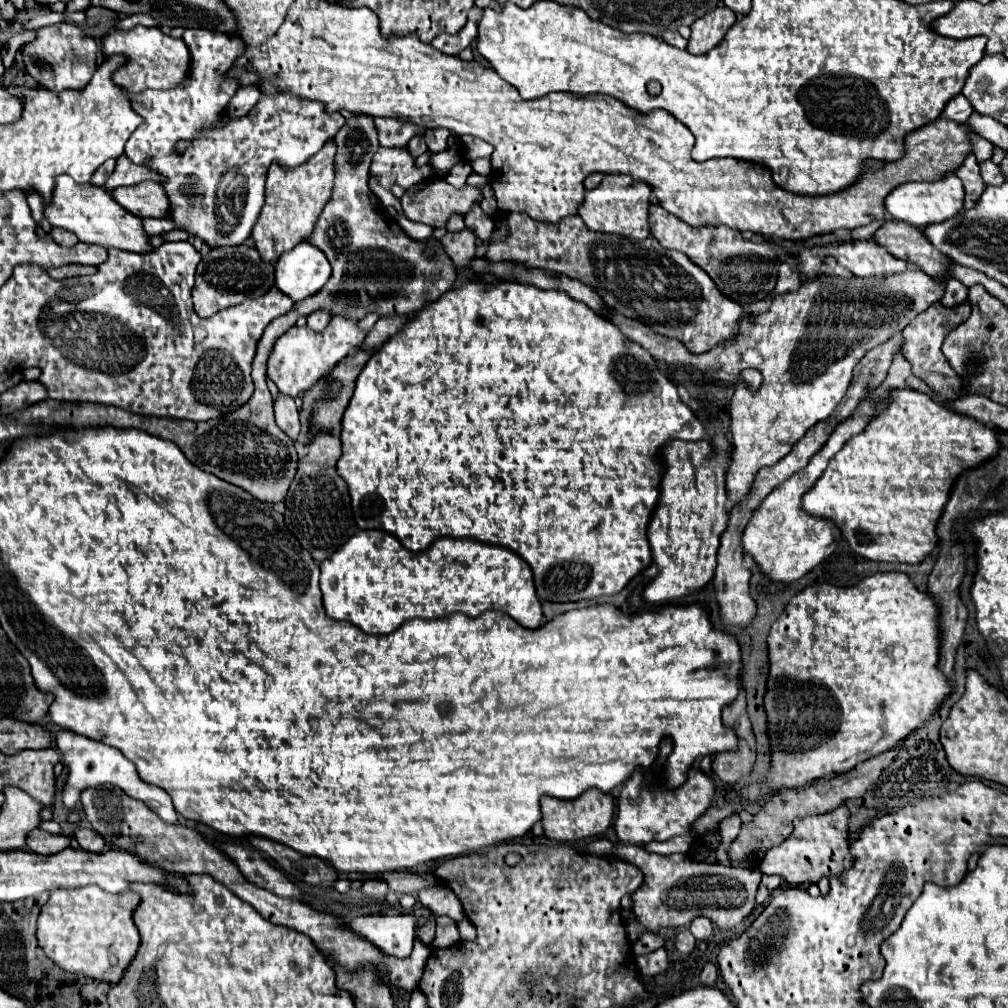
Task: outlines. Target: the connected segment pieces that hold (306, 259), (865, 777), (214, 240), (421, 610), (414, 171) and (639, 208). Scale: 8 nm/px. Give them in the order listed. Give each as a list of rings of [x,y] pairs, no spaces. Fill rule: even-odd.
[[[299,242],[275,264],[275,286],[293,302],[301,302],[329,280],[331,266],[319,248]]]
[[[889,750],[885,754],[879,754],[863,764],[859,764],[857,768],[849,770],[847,774],[839,774],[835,778],[821,778],[815,780],[813,784],[805,786],[805,788],[783,788],[779,792],[775,792],[771,798],[767,798],[765,806],[753,816],[751,822],[745,822],[741,826],[739,836],[729,844],[729,860],[731,866],[739,866],[739,868],[749,868],[749,870],[757,870],[759,868],[759,858],[773,846],[781,844],[791,832],[793,832],[793,820],[801,818],[801,816],[813,816],[813,814],[827,814],[831,810],[835,810],[837,806],[841,806],[845,800],[849,798],[859,798],[865,794],[865,790],[875,784],[879,772],[883,772],[883,764],[887,764],[887,760],[891,760],[891,756],[895,754],[895,750]]]
[[[185,30],[183,40],[191,52],[189,74],[183,82],[179,82],[171,90],[145,90],[139,94],[129,94],[131,108],[143,118],[139,128],[131,134],[131,140],[125,144],[125,156],[135,164],[145,164],[167,178],[165,190],[171,200],[171,220],[177,228],[187,230],[191,236],[199,236],[209,248],[221,246],[237,246],[243,244],[257,222],[257,216],[263,206],[263,190],[267,168],[273,160],[277,160],[285,168],[295,168],[311,158],[315,152],[323,148],[327,140],[331,140],[345,118],[339,112],[327,112],[323,104],[315,100],[301,100],[289,92],[261,96],[261,100],[239,120],[221,122],[221,114],[227,108],[229,100],[235,96],[239,88],[239,80],[225,76],[235,60],[243,54],[243,40],[239,36],[231,38],[213,30]],[[177,140],[191,140],[187,150],[177,152]]]
[[[361,530],[351,536],[343,548],[321,562],[321,592],[327,616],[333,620],[347,620],[365,634],[391,634],[407,620],[435,620],[457,612],[475,618],[487,610],[499,610],[509,614],[523,628],[539,628],[543,622],[529,564],[507,548],[483,544],[471,538],[439,538],[427,552],[411,552],[403,548],[403,544],[399,544],[399,540],[395,540],[389,532]]]
[[[379,148],[371,162],[371,176],[379,180],[381,186],[391,188],[393,184],[399,184],[401,188],[411,188],[423,178],[433,176],[431,166],[415,168],[415,158],[405,148]]]
[[[607,174],[601,184],[591,190],[591,200],[587,198],[579,206],[579,216],[587,224],[587,228],[605,234],[627,236],[633,240],[643,240],[649,236],[649,206],[651,206],[651,186],[633,180],[625,174]]]

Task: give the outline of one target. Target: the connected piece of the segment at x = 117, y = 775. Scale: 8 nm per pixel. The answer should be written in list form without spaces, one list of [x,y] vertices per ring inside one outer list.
[[[69,730],[57,732],[55,746],[63,754],[63,762],[69,768],[69,778],[67,778],[67,784],[65,784],[65,790],[63,790],[63,802],[65,802],[65,806],[69,810],[77,808],[81,792],[85,788],[113,784],[113,786],[119,786],[127,796],[131,796],[135,800],[141,800],[145,806],[149,806],[167,824],[175,824],[177,822],[177,812],[175,812],[175,808],[173,808],[171,798],[167,796],[167,792],[163,792],[161,788],[155,788],[151,784],[143,784],[139,780],[137,772],[135,772],[135,766],[117,748],[111,748],[107,744],[99,744],[95,740],[87,740],[85,736],[79,736],[79,734],[69,732]]]

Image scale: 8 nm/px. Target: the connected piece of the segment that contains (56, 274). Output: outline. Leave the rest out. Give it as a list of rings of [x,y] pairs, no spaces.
[[[69,264],[69,266],[61,266],[61,268],[51,268],[49,276],[55,280],[63,280],[63,278],[73,278],[73,276],[85,276],[85,274],[95,274],[97,268],[95,266],[79,266],[79,264]]]

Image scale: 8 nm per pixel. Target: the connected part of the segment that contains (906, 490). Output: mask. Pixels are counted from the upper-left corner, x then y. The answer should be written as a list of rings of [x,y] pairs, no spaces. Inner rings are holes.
[[[891,390],[891,400],[885,410],[857,436],[853,436],[829,462],[817,484],[803,496],[803,508],[811,516],[833,520],[849,542],[851,550],[867,560],[877,562],[923,562],[937,546],[937,522],[943,514],[943,506],[955,486],[957,476],[965,470],[977,468],[987,460],[993,460],[999,450],[997,430],[957,414],[943,404],[937,404],[927,394],[917,390]]]

